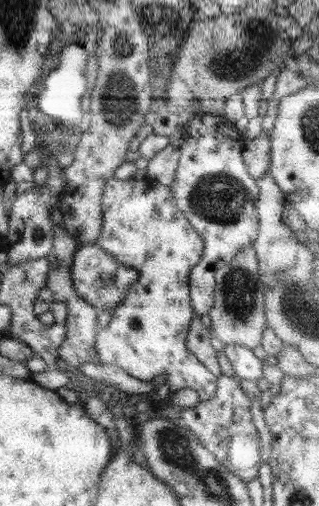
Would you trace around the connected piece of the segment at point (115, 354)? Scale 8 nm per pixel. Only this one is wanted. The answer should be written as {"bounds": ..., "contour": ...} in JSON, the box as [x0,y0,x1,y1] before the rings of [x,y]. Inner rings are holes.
{"bounds":[97,176,218,402],"contour":[[[114,176],[106,182],[102,198],[103,225],[97,239],[97,246],[113,256],[115,262],[133,269],[137,277],[113,308],[106,328],[100,331],[99,347],[102,361],[125,370],[129,376],[150,382],[155,376],[164,374],[165,383],[175,393],[189,387],[199,393],[204,402],[214,397],[218,378],[201,364],[201,361],[185,344],[191,321],[195,316],[189,295],[189,273],[203,254],[203,237],[189,224],[181,210],[177,210],[171,188],[149,178],[119,180]]]}

